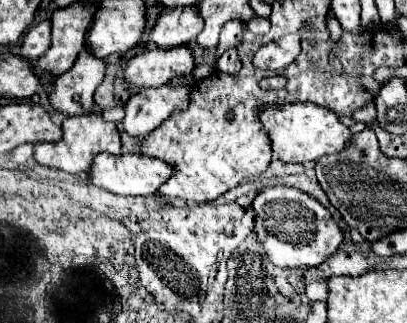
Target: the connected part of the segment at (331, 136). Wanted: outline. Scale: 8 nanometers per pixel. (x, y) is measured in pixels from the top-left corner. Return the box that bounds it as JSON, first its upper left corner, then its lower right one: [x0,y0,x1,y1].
[259,102,353,164]

